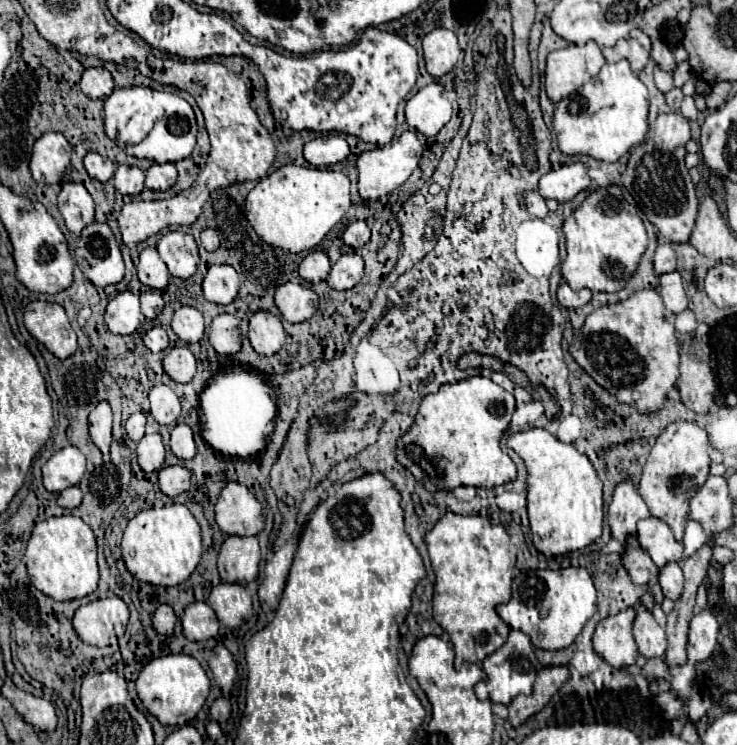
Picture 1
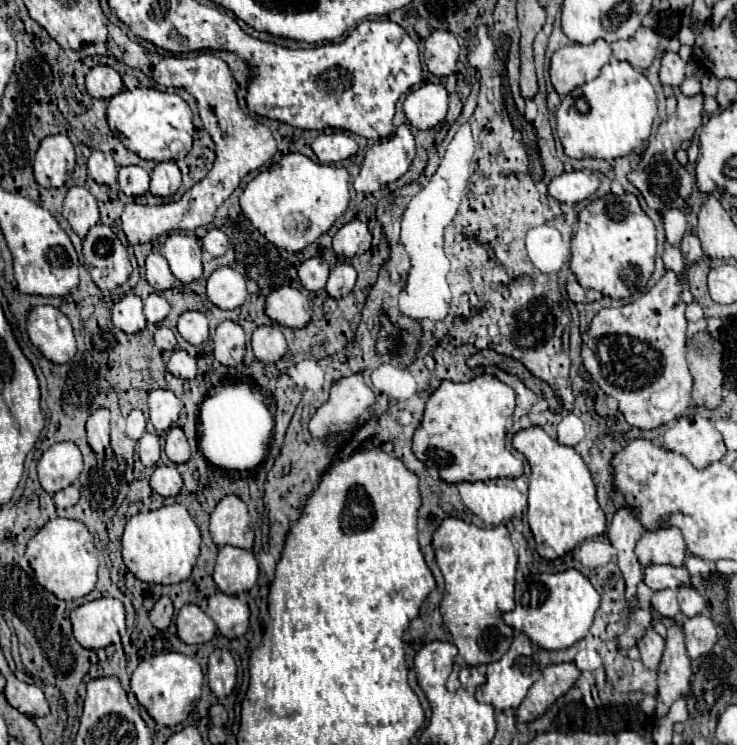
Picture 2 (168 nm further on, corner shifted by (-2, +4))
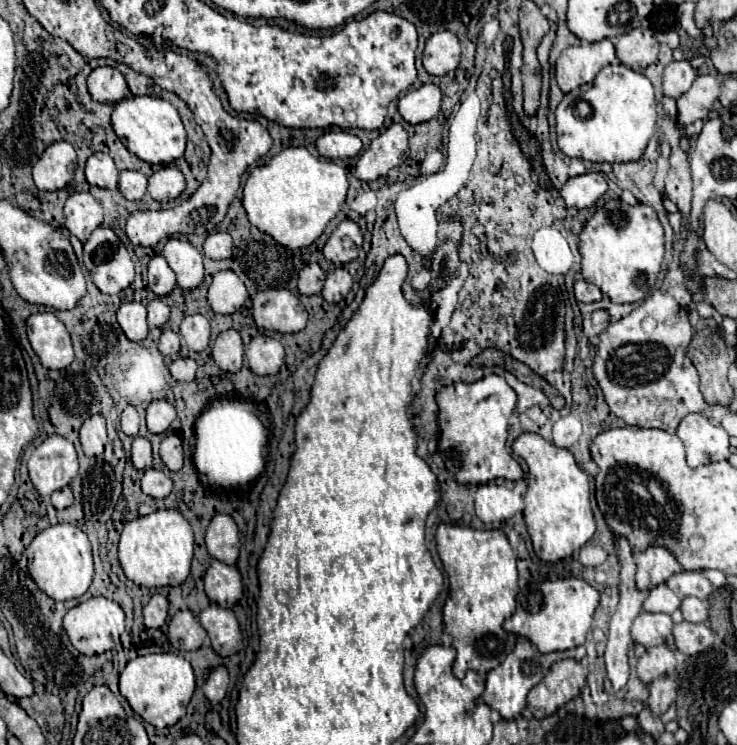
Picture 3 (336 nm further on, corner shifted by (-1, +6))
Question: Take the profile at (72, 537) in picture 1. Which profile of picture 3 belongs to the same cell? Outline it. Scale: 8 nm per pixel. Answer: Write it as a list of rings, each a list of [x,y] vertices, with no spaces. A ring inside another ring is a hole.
[[[70,523],[52,525],[40,531],[34,541],[26,547],[28,557],[28,571],[34,583],[44,591],[48,597],[56,601],[68,601],[82,597],[92,583],[94,577],[94,563],[92,563],[92,549],[90,541],[84,531]]]

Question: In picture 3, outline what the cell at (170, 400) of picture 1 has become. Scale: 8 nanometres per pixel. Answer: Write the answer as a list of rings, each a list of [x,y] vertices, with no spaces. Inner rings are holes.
[[[152,401],[146,409],[146,425],[150,433],[168,431],[174,419],[176,419],[176,409],[168,401]]]

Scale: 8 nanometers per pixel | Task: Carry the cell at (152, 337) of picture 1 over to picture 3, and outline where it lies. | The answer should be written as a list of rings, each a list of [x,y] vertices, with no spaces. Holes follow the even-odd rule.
[[[164,329],[162,337],[160,337],[160,343],[158,343],[158,349],[160,349],[162,355],[168,355],[168,357],[178,355],[178,351],[180,351],[180,335],[170,331],[170,329]]]

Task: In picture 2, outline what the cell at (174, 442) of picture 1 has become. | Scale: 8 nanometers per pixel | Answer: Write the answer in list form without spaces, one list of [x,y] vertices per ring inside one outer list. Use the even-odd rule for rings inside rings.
[[[171,427],[167,431],[167,445],[165,445],[165,453],[173,463],[185,463],[191,457],[191,447],[189,441],[183,433],[181,427]]]

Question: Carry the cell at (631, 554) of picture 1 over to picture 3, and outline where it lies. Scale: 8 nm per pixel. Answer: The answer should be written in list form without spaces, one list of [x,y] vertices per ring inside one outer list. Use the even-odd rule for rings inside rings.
[[[682,571],[678,575],[672,575],[666,583],[672,591],[680,595],[680,599],[686,597],[698,597],[698,599],[708,599],[712,595],[712,583],[704,577],[702,571]]]

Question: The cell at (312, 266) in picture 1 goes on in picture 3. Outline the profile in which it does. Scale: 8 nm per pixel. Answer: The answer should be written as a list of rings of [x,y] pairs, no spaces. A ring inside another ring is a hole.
[[[310,263],[300,271],[300,279],[298,279],[298,291],[300,295],[318,295],[322,291],[326,273],[320,269],[318,263]]]

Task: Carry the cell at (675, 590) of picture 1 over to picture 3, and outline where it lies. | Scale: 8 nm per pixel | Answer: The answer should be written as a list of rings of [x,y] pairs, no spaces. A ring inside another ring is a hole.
[[[686,597],[682,601],[682,615],[690,623],[706,623],[708,621],[708,605],[696,597]]]

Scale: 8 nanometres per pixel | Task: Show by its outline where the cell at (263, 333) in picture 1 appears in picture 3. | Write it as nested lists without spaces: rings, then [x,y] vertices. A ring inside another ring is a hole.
[[[256,337],[246,349],[248,367],[256,375],[276,375],[284,365],[284,347],[272,337]]]

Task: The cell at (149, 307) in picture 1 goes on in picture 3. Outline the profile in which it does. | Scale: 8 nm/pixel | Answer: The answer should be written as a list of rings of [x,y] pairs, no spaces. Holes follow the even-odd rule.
[[[162,299],[150,301],[150,305],[148,305],[148,325],[150,325],[150,329],[154,329],[154,327],[160,329],[168,321],[168,317],[170,317],[170,307]]]

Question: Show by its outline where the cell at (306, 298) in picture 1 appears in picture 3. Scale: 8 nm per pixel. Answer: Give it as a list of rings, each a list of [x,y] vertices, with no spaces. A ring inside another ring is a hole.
[[[268,289],[254,297],[254,323],[278,333],[298,333],[306,327],[308,313],[300,299],[288,289]]]

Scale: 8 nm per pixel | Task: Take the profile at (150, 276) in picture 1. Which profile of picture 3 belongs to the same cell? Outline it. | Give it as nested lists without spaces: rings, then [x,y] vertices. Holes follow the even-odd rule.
[[[156,255],[150,263],[148,263],[148,289],[158,295],[170,295],[172,289],[176,287],[176,275],[170,269],[170,265],[166,263],[166,259],[162,255]]]

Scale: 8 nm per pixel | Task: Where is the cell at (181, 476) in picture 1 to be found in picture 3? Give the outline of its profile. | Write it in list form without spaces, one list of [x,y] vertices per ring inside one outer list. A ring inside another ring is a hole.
[[[148,469],[142,477],[142,493],[154,499],[164,499],[172,491],[172,481],[164,471],[158,469]]]

